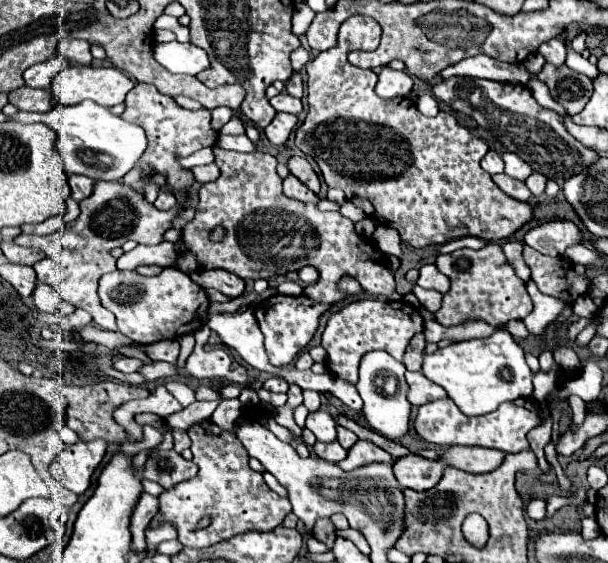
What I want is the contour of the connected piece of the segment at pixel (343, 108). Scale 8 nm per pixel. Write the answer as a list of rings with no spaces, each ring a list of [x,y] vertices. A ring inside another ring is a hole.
[[[353,16],[340,27],[339,44],[321,52],[313,62],[307,62],[309,112],[295,134],[295,146],[319,164],[329,188],[341,188],[349,202],[359,206],[369,218],[395,228],[401,240],[415,248],[445,244],[461,236],[477,236],[487,242],[507,238],[531,220],[531,208],[527,202],[519,202],[501,192],[497,184],[493,184],[491,174],[479,166],[489,150],[487,144],[467,128],[459,126],[449,112],[439,112],[435,118],[427,118],[409,98],[379,98],[375,94],[377,74],[373,70],[355,68],[347,62],[348,52],[374,50],[380,39],[381,28],[373,18]]]

